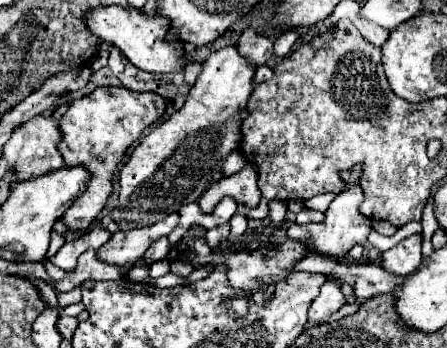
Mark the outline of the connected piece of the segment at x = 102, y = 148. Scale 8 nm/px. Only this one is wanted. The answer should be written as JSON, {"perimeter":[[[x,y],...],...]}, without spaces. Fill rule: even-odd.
{"perimeter":[[[97,88],[95,92],[73,100],[69,110],[59,120],[61,142],[59,152],[65,166],[83,166],[89,170],[91,180],[83,196],[79,196],[71,208],[63,214],[63,222],[69,230],[87,230],[95,216],[105,208],[113,188],[113,174],[125,156],[127,148],[141,136],[141,132],[159,120],[165,112],[165,100],[153,92],[131,92],[127,88]]]}

